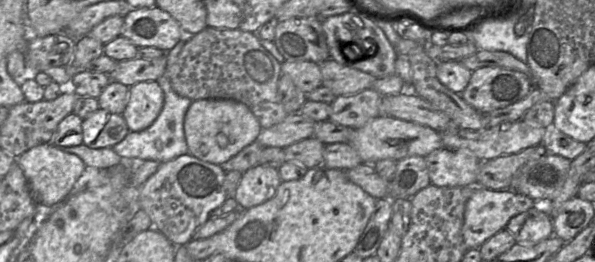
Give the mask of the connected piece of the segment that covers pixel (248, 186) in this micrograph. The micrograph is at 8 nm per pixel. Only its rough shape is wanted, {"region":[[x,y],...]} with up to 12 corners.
{"region":[[258,164],[243,173],[233,198],[247,210],[270,200],[278,169]]}

